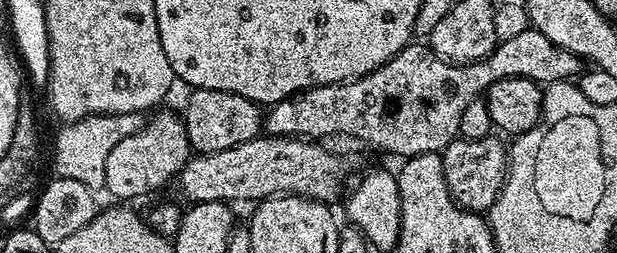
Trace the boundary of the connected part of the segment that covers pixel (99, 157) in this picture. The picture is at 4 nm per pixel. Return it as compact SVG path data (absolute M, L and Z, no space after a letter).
M141 113L92 114L76 122L65 123L54 144L55 175L85 184L93 192L101 191L105 184L106 159L110 149L140 130L143 123Z

